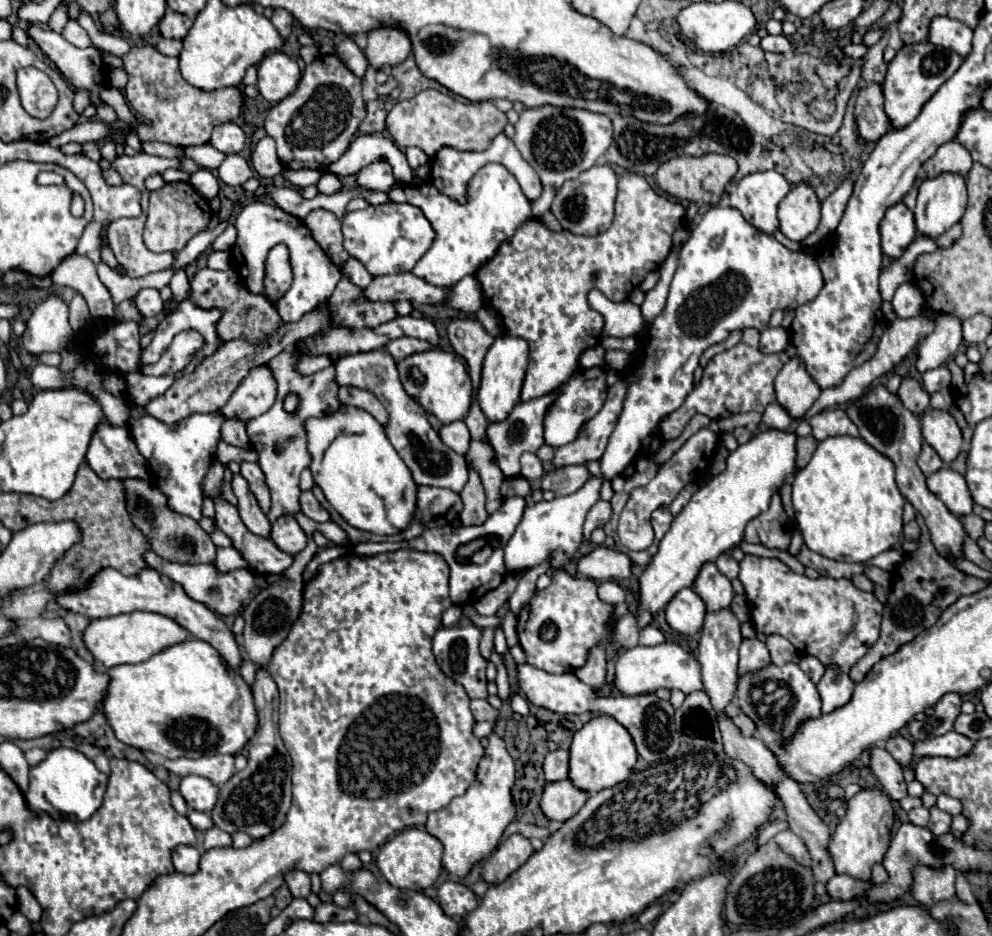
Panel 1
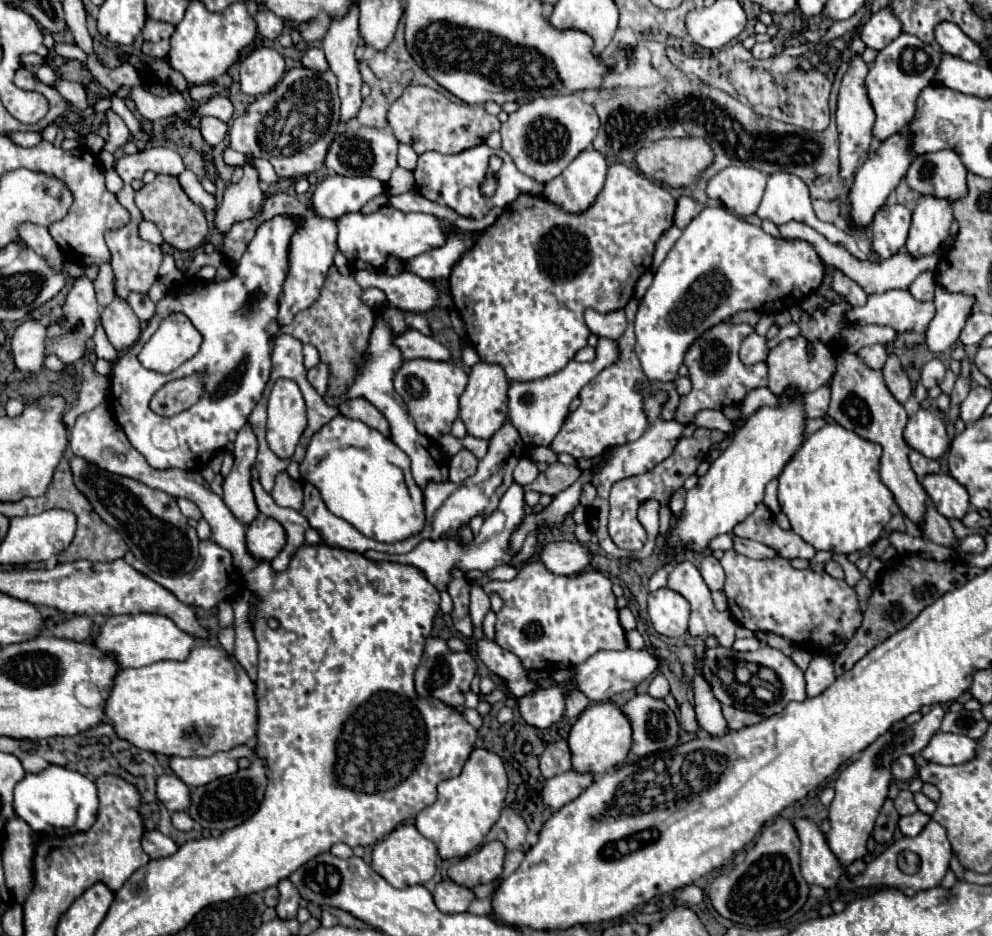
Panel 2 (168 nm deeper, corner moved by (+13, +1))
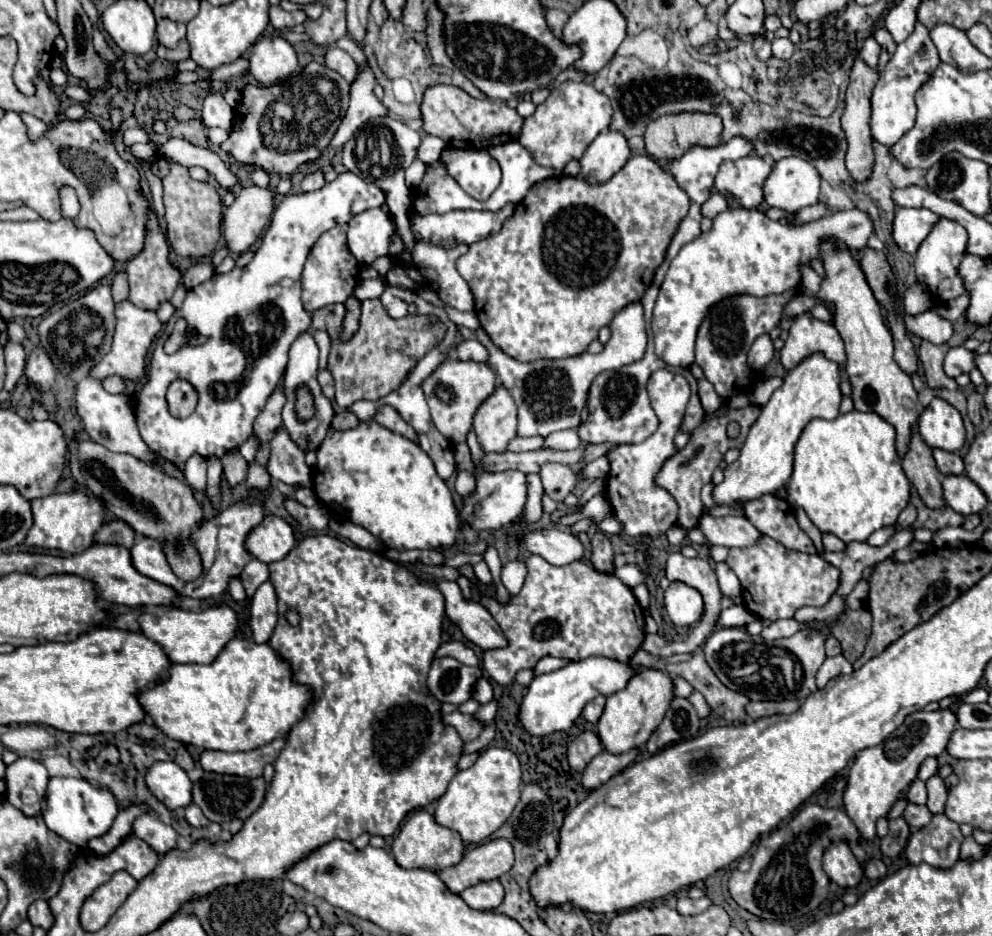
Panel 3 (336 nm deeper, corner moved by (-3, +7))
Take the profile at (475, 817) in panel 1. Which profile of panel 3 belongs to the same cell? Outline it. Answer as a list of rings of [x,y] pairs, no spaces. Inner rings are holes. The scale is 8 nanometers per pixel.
[[[488,747],[480,753],[478,761],[470,769],[456,773],[456,777],[448,785],[448,791],[436,805],[434,819],[438,825],[460,833],[466,845],[482,843],[512,815],[516,803],[520,801],[520,791],[522,771],[518,757],[510,749]]]

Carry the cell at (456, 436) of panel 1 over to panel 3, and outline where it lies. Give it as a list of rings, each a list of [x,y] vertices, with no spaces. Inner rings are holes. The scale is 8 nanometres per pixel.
[[[514,437],[508,443],[508,451],[530,451],[540,449],[544,443],[544,437]]]

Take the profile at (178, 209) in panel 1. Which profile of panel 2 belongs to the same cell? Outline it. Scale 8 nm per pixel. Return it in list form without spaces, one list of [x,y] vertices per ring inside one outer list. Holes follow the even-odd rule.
[[[158,174],[154,183],[144,185],[142,191],[136,191],[136,205],[142,211],[144,219],[150,219],[158,225],[164,241],[178,251],[196,249],[208,235],[208,223],[206,223],[204,211],[188,199],[188,195],[184,193],[175,176]]]

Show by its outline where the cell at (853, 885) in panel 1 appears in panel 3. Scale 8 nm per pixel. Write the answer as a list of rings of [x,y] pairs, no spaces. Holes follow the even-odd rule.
[[[944,813],[934,815],[932,823],[924,829],[918,829],[904,853],[910,865],[918,865],[926,861],[936,869],[950,869],[960,857],[960,845],[964,837],[960,833],[960,825],[950,821]]]

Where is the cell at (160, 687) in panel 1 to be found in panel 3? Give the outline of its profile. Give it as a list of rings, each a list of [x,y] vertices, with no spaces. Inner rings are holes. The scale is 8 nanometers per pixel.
[[[236,637],[224,645],[220,655],[208,665],[170,665],[168,679],[138,695],[140,705],[154,725],[174,741],[214,751],[248,751],[276,737],[284,737],[288,729],[304,715],[310,691],[292,681],[290,665],[276,657],[270,645],[256,645],[244,637]]]

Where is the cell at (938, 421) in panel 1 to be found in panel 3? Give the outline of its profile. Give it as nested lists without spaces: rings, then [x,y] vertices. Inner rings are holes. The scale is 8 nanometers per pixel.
[[[934,397],[920,415],[918,431],[924,443],[932,449],[938,447],[944,451],[960,451],[966,439],[960,413],[950,403],[938,397]]]

